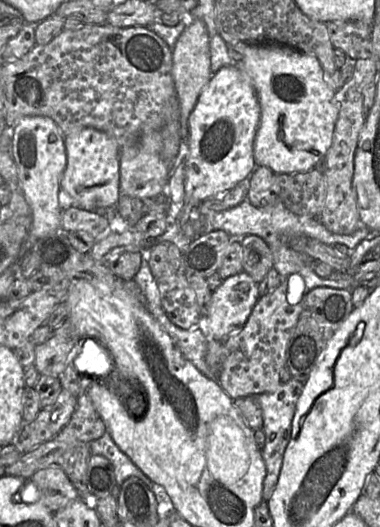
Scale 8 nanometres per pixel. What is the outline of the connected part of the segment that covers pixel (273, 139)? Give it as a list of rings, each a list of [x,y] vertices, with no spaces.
[[[272,43],[249,44],[241,62],[236,62],[249,76],[257,92],[261,117],[254,141],[257,166],[265,166],[275,174],[294,174],[312,170],[323,161],[331,147],[338,107],[336,91],[328,84],[323,68],[313,54]]]

